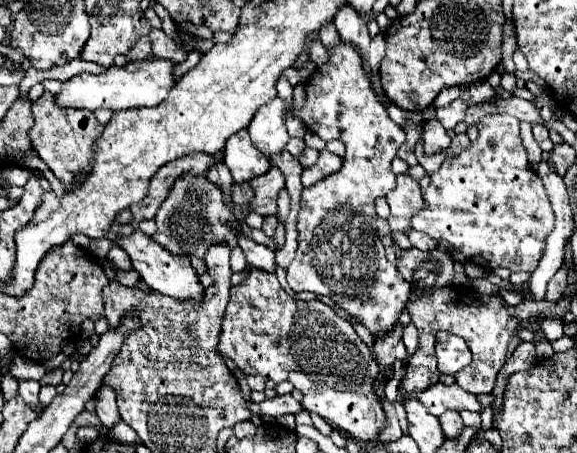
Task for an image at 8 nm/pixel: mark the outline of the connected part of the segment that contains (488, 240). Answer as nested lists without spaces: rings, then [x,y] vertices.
[[[491,114],[479,122],[479,138],[455,158],[445,160],[441,168],[431,174],[431,184],[425,192],[425,206],[411,218],[411,228],[455,246],[469,262],[485,270],[509,268],[513,272],[533,272],[537,268],[545,250],[545,238],[549,236],[549,230],[553,230],[553,208],[541,178],[537,178],[527,160],[517,118]]]

